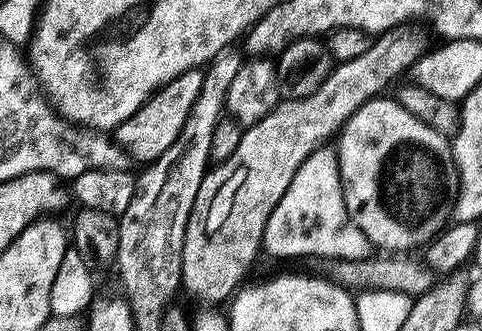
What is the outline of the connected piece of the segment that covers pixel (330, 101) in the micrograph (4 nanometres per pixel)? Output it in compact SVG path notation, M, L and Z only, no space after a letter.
M384 34L376 38L365 53L336 64L326 80L321 83L311 96L300 100L280 100L273 111L257 122L248 126L242 135L233 155L218 162L211 171L204 174L197 195L190 211L189 223L186 224L185 239L182 245L182 290L195 291L197 300L203 303L226 302L243 283L247 269L252 265L257 253L261 251L264 229L269 215L276 209L277 203L284 197L285 191L292 185L297 171L304 162L322 148L331 135L336 134L365 102L382 94L384 89L403 71L407 72L420 58L420 43L413 37L397 37Z

